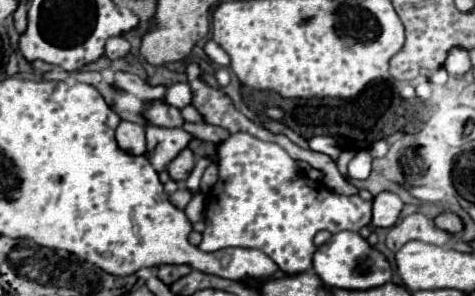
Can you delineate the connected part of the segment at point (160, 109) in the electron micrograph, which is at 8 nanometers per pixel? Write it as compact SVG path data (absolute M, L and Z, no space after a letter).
M165 101L145 103L145 117L149 119L151 125L159 125L159 127L181 127L185 123L181 111L177 107L167 105Z

